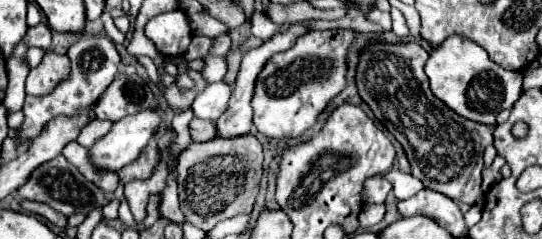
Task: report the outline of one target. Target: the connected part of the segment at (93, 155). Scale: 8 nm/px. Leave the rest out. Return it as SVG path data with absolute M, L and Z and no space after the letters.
M151 108L145 110L145 114L135 114L133 118L115 122L113 128L105 136L97 138L89 148L91 164L99 172L119 172L139 156L157 126L159 114Z

